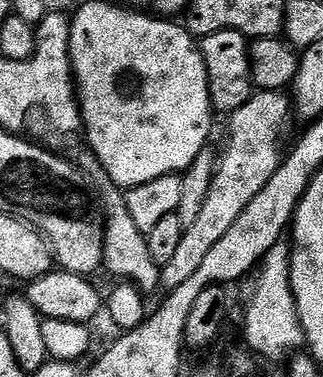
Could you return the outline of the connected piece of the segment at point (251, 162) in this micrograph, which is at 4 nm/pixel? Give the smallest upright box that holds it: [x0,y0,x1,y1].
[161,91,291,292]

